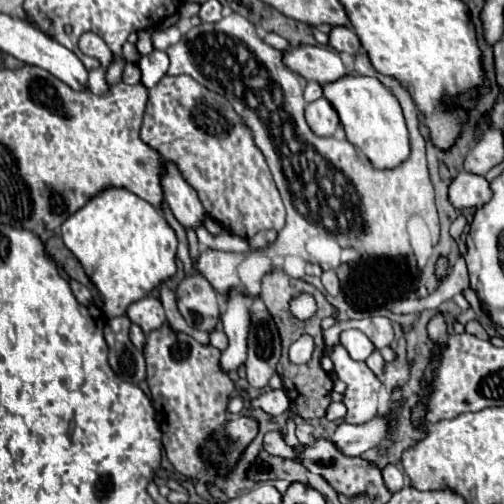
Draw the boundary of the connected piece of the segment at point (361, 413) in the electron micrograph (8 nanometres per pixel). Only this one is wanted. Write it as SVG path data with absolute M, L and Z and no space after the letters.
M332 351L330 359L334 361L334 371L340 381L348 385L344 393L344 405L348 407L346 423L362 425L376 415L378 391L382 387L380 379L366 367L366 363L350 359L346 351Z

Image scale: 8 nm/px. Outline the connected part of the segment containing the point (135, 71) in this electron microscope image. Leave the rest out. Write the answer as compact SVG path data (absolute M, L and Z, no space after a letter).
M127 63L123 70L123 81L125 83L135 85L140 77L140 70L136 64Z

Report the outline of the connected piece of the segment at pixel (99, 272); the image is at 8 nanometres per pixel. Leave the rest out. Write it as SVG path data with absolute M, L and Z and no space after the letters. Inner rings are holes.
M110 187L96 197L92 197L82 209L78 209L74 215L70 215L62 227L60 237L64 245L74 253L74 257L84 267L88 279L94 283L98 293L104 299L104 313L108 317L122 315L130 303L136 303L144 297L148 297L156 287L160 287L166 279L176 275L176 235L162 217L158 209L154 209L150 203L140 199L138 195L130 193L128 189Z

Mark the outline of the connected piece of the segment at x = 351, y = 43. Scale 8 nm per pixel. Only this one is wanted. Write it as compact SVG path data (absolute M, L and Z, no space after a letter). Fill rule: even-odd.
M332 27L330 31L330 47L338 53L350 53L356 55L360 51L360 39L350 27Z

